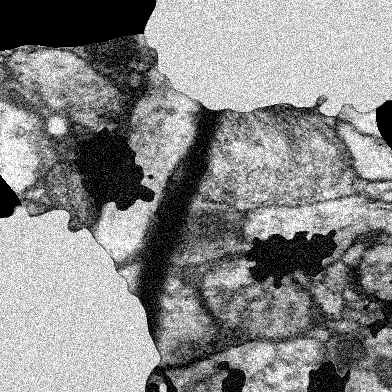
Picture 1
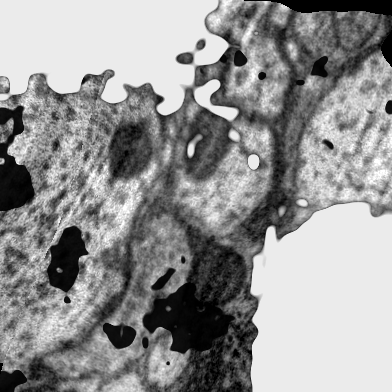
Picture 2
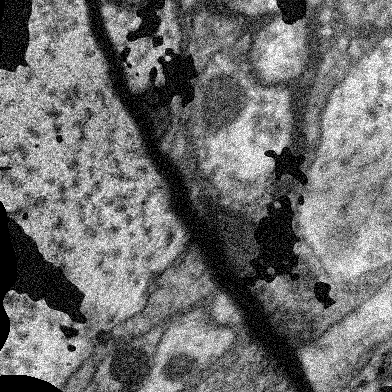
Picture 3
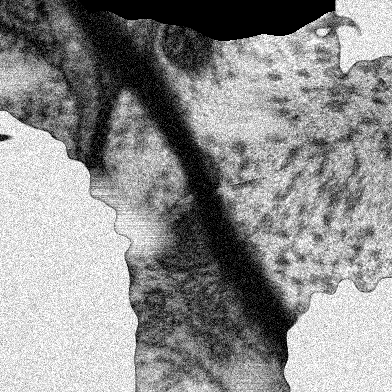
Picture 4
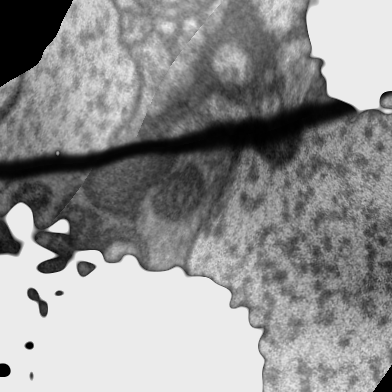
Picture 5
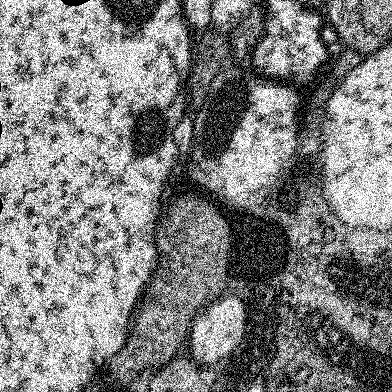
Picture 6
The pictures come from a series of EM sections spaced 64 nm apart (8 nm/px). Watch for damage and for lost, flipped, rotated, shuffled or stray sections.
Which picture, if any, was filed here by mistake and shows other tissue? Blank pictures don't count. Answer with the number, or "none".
1

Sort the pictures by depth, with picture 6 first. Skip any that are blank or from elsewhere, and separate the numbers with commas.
6, 2, 4, 3, 5

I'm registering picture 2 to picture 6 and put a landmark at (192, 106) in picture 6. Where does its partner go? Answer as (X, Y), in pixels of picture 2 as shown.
(172, 129)

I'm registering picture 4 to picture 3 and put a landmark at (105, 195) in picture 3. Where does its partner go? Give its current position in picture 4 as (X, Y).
(306, 251)

